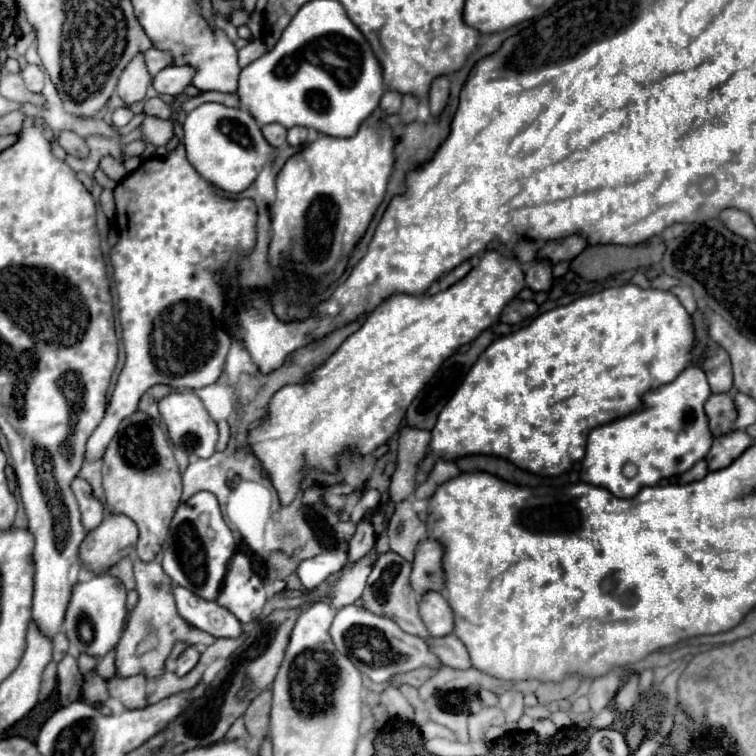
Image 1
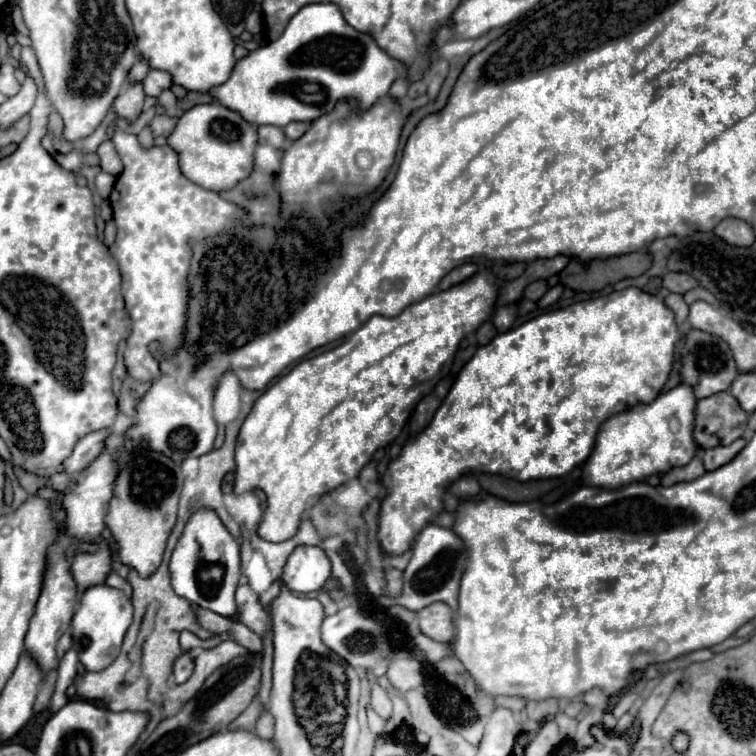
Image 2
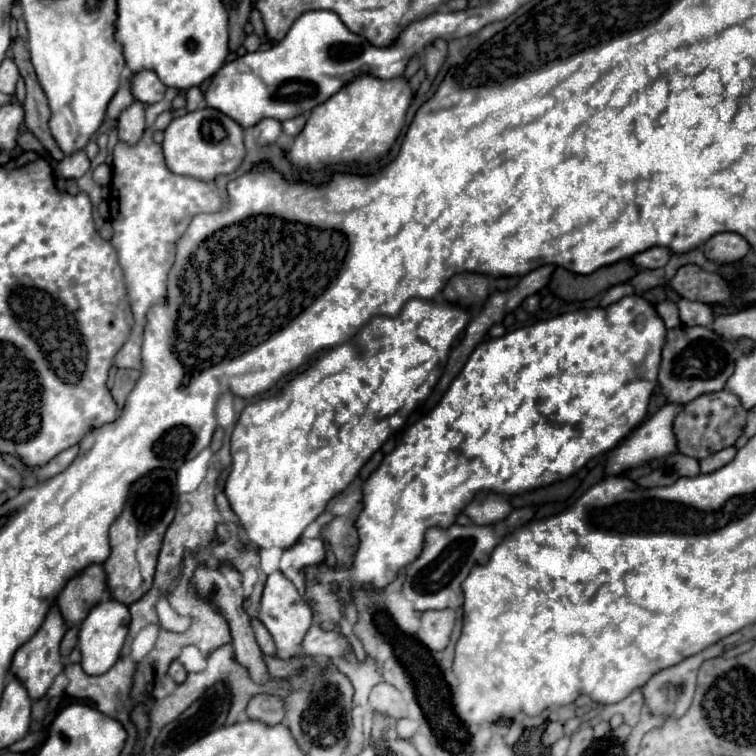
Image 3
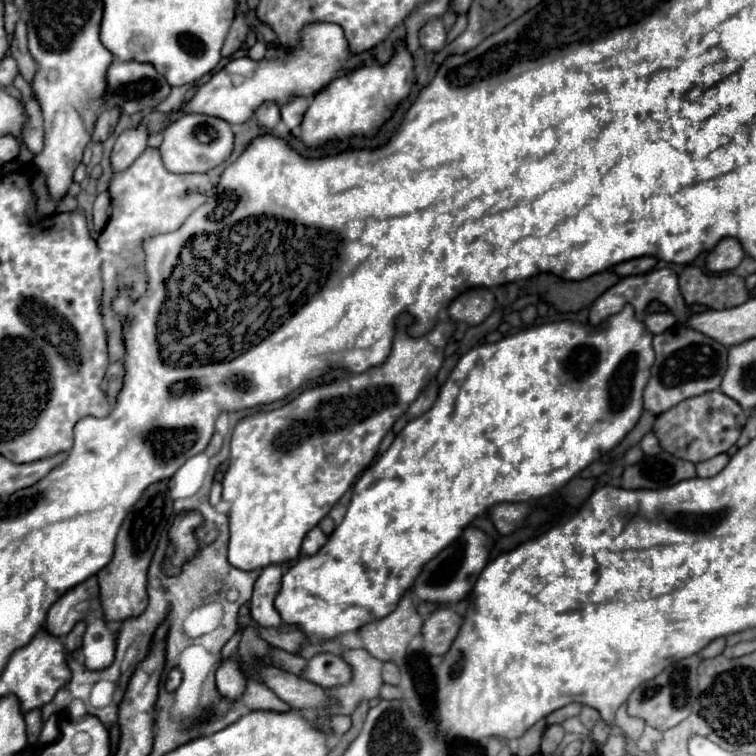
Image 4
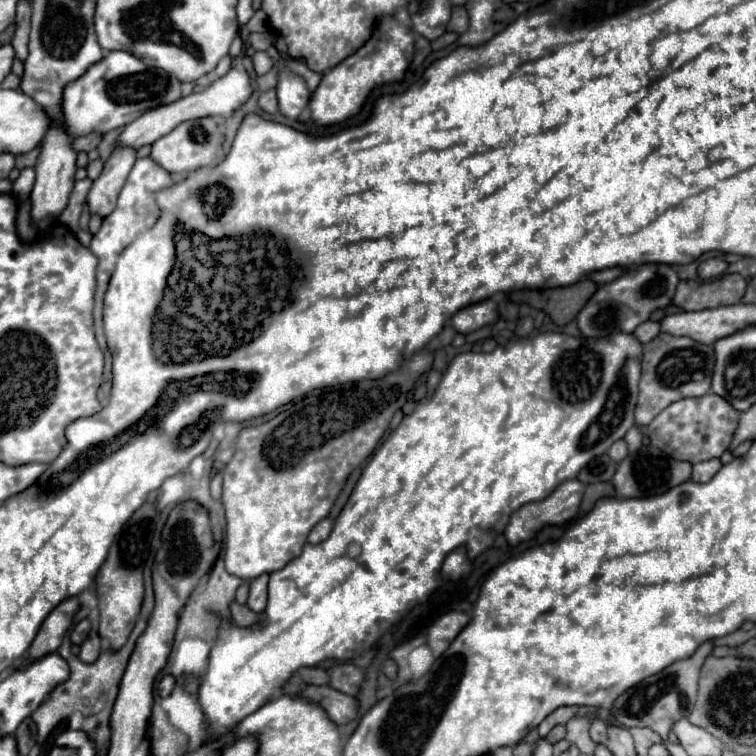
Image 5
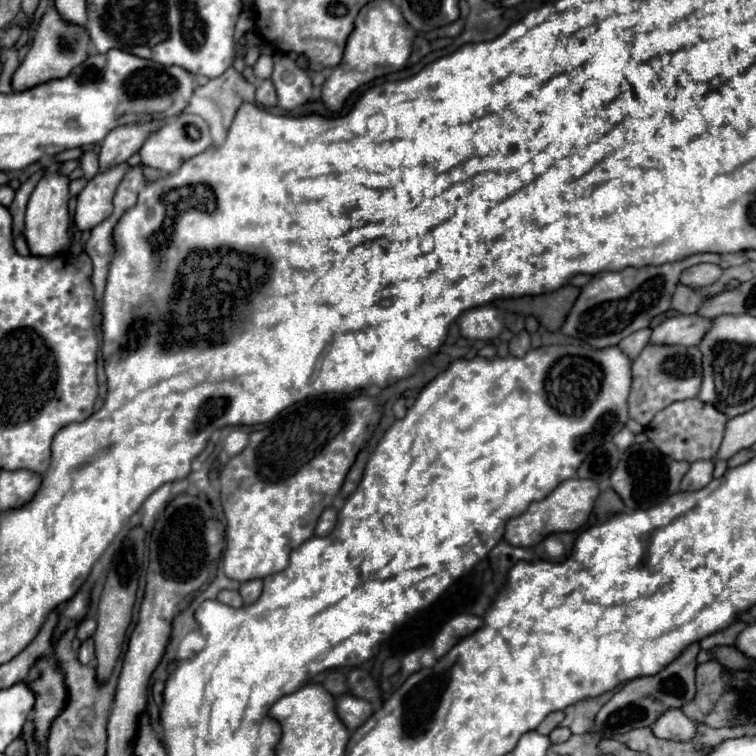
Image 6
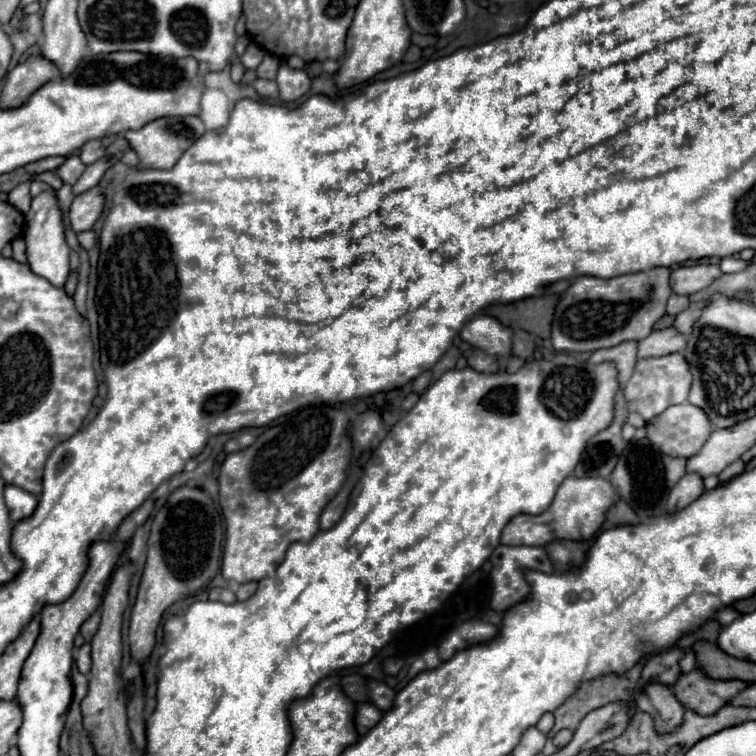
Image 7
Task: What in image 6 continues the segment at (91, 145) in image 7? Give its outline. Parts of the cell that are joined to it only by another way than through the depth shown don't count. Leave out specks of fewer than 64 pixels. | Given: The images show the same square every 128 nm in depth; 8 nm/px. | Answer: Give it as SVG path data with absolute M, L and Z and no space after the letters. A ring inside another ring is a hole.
M86 152L82 156L82 170L84 172L98 172L100 166L98 166L98 154L96 152Z

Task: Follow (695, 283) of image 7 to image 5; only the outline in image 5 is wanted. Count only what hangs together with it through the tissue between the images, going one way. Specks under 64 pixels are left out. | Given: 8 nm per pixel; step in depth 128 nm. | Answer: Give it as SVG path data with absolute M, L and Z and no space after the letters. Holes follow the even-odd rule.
M708 258L708 260L700 262L698 274L700 274L702 280L710 280L710 278L722 276L722 272L726 272L726 268L728 268L726 260L722 260L722 258Z

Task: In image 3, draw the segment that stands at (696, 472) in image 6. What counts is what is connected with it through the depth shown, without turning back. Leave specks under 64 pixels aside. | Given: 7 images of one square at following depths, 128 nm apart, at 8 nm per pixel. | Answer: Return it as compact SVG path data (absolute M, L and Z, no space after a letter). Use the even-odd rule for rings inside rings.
M730 446L730 448L724 448L724 450L720 450L720 452L716 452L716 454L708 456L708 458L704 458L704 460L700 460L702 474L714 472L714 470L718 470L718 468L726 466L734 456L736 456L736 448L734 448L734 446Z

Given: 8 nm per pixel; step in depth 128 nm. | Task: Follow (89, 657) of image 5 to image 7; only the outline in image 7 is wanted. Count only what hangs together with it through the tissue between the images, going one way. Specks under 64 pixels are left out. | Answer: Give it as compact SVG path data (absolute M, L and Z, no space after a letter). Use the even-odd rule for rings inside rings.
M88 642L78 650L76 666L78 666L78 668L80 668L80 672L84 672L84 674L88 674L88 672L90 672L90 644L88 644Z

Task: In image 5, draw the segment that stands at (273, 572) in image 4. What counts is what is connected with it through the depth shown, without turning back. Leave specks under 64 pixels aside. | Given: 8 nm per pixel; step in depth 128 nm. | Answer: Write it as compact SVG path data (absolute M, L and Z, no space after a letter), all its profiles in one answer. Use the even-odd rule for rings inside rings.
M262 574L250 582L250 596L248 596L248 608L256 614L262 614L266 610L266 594L268 588L268 574Z

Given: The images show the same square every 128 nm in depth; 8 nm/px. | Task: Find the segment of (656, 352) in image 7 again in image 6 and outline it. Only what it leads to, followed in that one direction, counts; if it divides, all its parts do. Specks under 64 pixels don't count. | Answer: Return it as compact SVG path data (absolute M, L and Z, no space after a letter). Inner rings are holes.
M678 314L674 318L664 320L660 326L652 330L652 344L684 344L696 346L704 338L704 334L712 328L712 320L704 316L686 316Z

